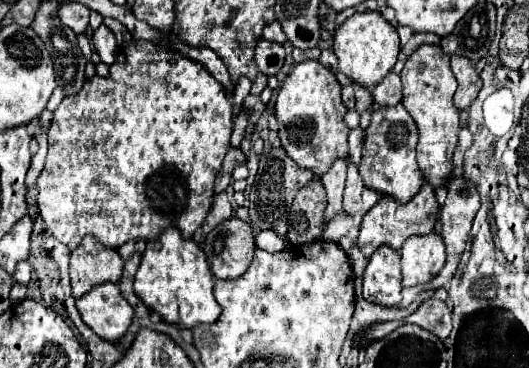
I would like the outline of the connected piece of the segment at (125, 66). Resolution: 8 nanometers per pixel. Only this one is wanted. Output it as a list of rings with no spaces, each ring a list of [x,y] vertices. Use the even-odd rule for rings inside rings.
[[[136,39],[128,47],[120,51],[116,61],[110,65],[108,77],[94,75],[90,79],[84,79],[84,87],[74,97],[64,97],[58,109],[54,111],[52,123],[48,127],[48,155],[44,169],[40,171],[36,179],[36,191],[38,191],[38,211],[40,217],[46,223],[46,229],[66,247],[74,249],[84,235],[98,237],[106,247],[120,247],[130,239],[144,239],[152,241],[164,231],[166,227],[178,227],[186,239],[192,237],[192,233],[202,225],[204,217],[210,211],[212,197],[214,197],[214,181],[220,173],[222,159],[230,147],[230,131],[232,131],[232,101],[226,97],[224,87],[208,75],[198,61],[190,61],[182,57],[182,53],[172,53],[174,49],[166,49],[166,45],[154,45],[150,41]]]

